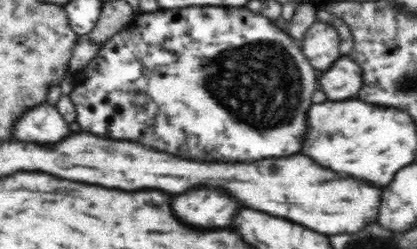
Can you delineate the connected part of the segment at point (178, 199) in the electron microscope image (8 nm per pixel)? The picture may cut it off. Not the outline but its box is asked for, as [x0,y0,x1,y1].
[170,189,238,231]

